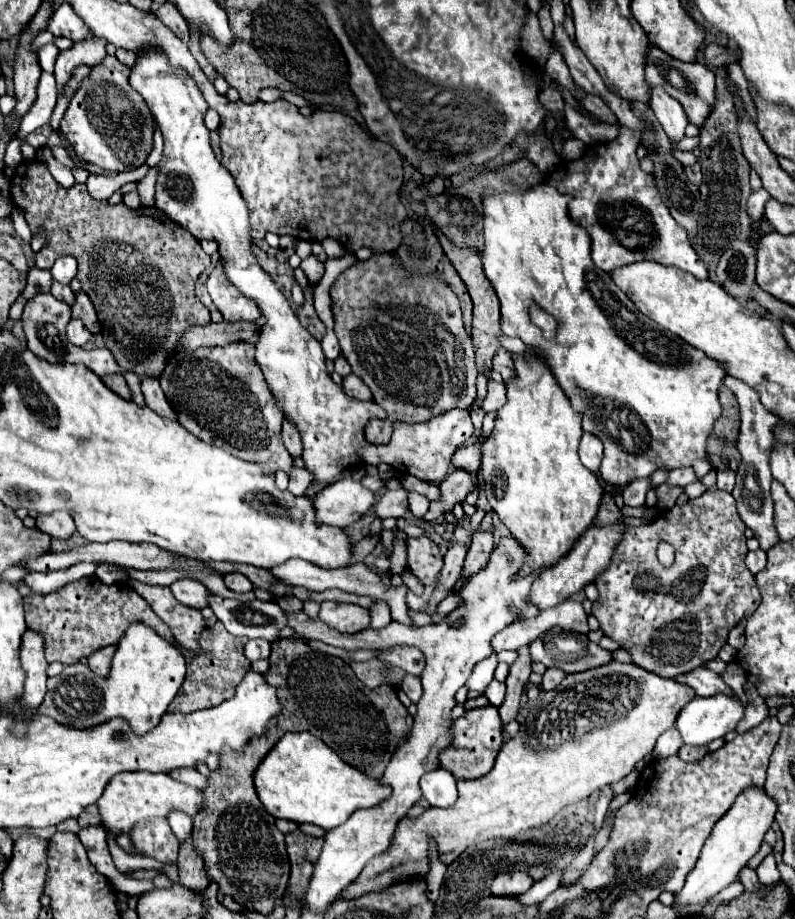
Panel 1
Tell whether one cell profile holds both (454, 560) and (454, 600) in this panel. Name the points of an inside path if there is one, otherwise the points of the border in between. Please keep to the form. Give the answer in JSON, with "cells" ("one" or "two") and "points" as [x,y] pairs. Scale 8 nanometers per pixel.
{"cells":"two","points":[[435,612],[437,610],[439,603],[449,593]]}

